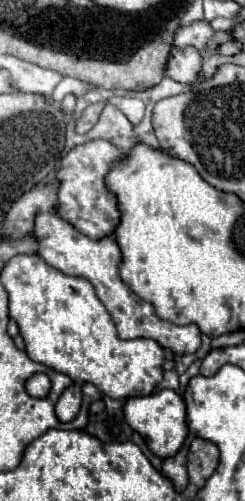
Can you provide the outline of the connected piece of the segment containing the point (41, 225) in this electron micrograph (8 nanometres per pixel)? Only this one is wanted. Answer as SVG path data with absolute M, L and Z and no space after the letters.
M40 211L36 213L34 223L34 239L38 243L38 255L54 269L58 269L64 275L82 277L90 281L96 289L96 297L104 303L108 313L112 315L112 321L118 329L120 339L136 339L136 337L150 337L156 339L162 347L170 347L174 353L194 353L200 347L200 329L190 325L174 325L166 319L160 319L154 311L154 305L140 299L118 275L118 263L120 263L120 249L112 235L106 235L102 239L90 239L76 231L70 223L66 223L60 215L54 211Z

